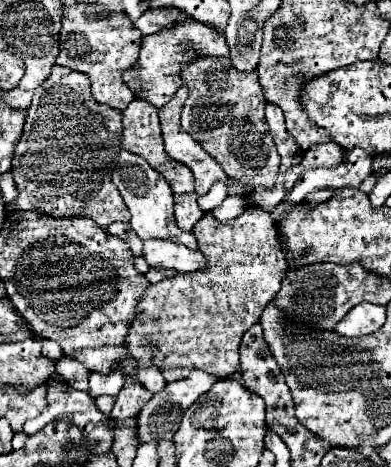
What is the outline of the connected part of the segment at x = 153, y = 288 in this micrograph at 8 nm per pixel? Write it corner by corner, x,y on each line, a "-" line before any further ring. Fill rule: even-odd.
246,207
244,213
232,223
220,223
210,217
210,213
204,213
192,231
198,239
198,249
204,251
204,257
208,259
208,267
194,273
178,273
150,285
142,301
138,301
138,321
134,323
134,329
130,329
130,337
126,337
126,345
130,345
130,355
140,361
138,365
154,365
162,369
168,383
188,377
194,369
212,373
218,379
236,373
238,345
242,333
260,319
264,307
274,299
288,271
286,253
282,251
276,237
278,233
274,229
274,219
270,213
258,207

